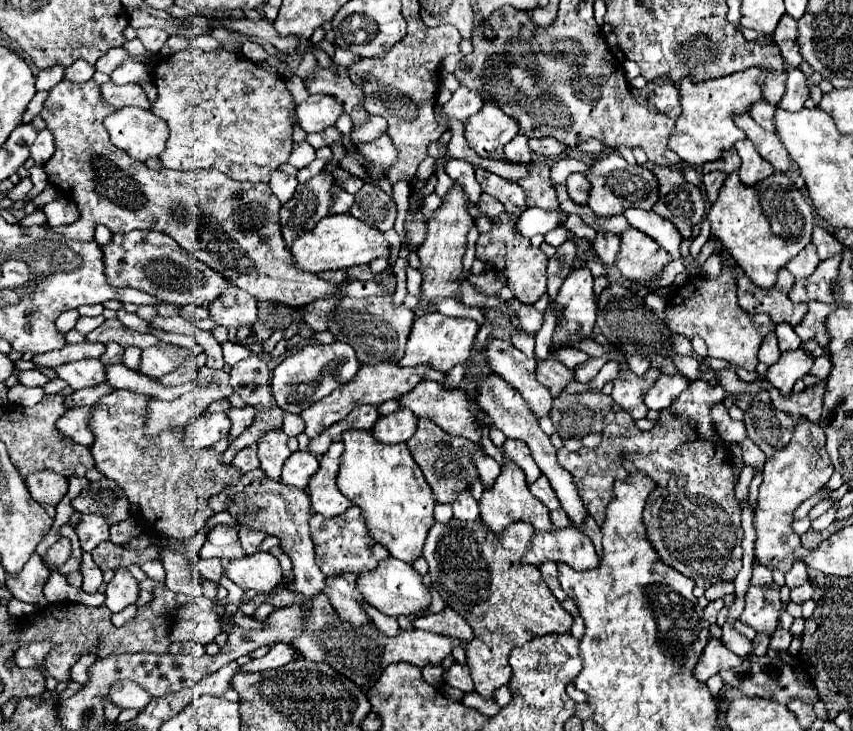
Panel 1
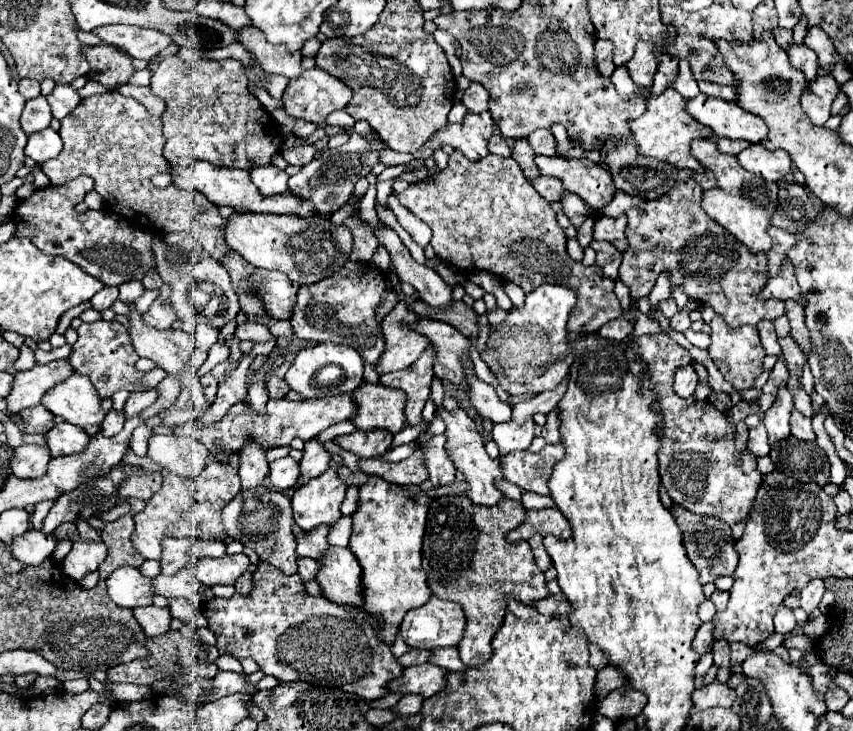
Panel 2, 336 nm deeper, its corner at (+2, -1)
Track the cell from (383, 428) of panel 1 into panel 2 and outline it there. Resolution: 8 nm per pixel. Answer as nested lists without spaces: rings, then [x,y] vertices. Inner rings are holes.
[[[355,430],[351,434],[337,436],[333,442],[347,452],[353,452],[359,458],[375,458],[389,450],[393,436],[389,432],[361,432]]]

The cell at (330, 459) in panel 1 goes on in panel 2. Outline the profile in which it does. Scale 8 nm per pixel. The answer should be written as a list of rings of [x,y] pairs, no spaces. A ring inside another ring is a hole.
[[[333,456],[327,472],[311,478],[305,486],[295,490],[291,506],[293,506],[293,520],[299,528],[313,530],[323,524],[333,526],[343,516],[339,508],[345,498],[347,486],[337,476],[339,464],[341,456]]]

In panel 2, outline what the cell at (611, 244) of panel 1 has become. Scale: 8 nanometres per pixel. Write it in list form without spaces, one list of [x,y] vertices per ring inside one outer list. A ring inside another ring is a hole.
[[[563,192],[563,196],[561,196],[559,202],[563,206],[563,212],[567,214],[567,218],[571,220],[571,224],[575,228],[579,228],[583,224],[583,220],[591,214],[591,208],[579,196],[573,196],[569,192]]]

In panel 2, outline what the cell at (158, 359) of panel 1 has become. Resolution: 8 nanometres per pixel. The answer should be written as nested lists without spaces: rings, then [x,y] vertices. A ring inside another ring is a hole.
[[[155,298],[153,304],[149,306],[149,310],[143,314],[143,320],[153,328],[167,330],[177,320],[177,316],[175,316],[175,310],[169,302],[163,302],[161,298]]]

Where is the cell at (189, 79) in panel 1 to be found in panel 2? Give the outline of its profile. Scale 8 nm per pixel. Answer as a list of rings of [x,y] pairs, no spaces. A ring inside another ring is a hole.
[[[167,56],[153,72],[151,90],[167,104],[161,116],[167,140],[163,156],[173,166],[187,168],[193,160],[207,160],[215,166],[249,170],[253,164],[269,164],[277,152],[273,144],[275,122],[249,92],[245,68],[239,60],[187,64],[179,56]]]

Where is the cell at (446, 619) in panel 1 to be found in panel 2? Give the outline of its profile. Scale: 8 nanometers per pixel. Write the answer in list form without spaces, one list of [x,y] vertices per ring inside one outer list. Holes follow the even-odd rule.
[[[431,596],[431,600],[415,608],[403,618],[401,638],[409,648],[445,648],[457,646],[465,628],[465,616],[457,602],[441,600]]]

